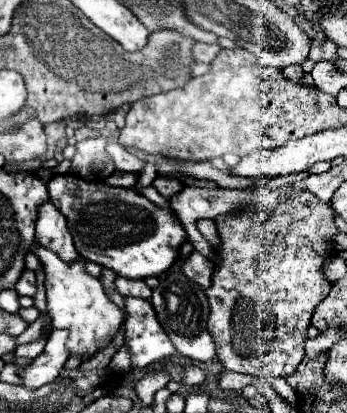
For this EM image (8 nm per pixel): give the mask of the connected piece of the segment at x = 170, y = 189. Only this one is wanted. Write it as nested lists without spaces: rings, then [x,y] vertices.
[[[156,178],[154,182],[152,182],[152,186],[164,196],[164,198],[170,198],[170,196],[174,196],[184,184],[182,182],[178,182],[178,180],[166,180],[166,178]]]

